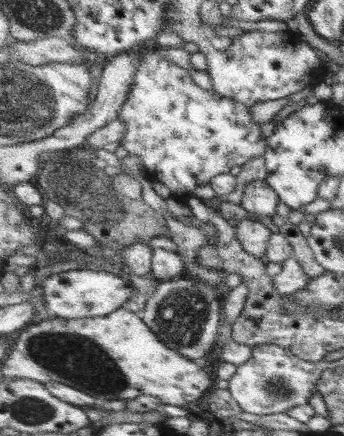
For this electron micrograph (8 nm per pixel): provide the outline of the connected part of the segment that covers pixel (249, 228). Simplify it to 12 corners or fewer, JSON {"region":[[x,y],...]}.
{"region":[[252,218],[238,221],[244,250],[264,259],[272,229]]}

